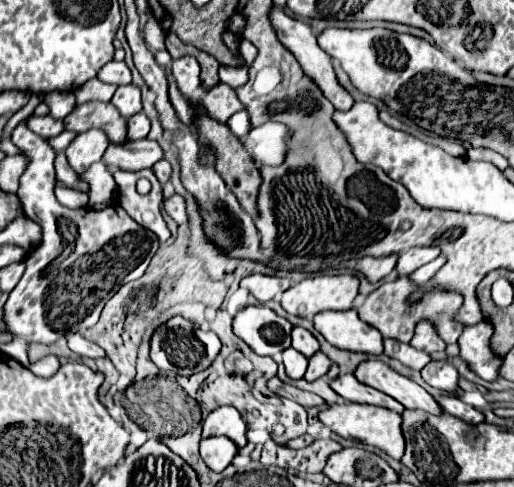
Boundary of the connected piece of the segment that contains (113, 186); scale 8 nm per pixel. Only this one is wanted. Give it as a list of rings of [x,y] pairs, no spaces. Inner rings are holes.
[[[103,161],[93,163],[93,167],[89,167],[89,171],[83,173],[83,179],[91,185],[87,207],[101,211],[117,203],[117,183],[115,183],[113,173]]]

